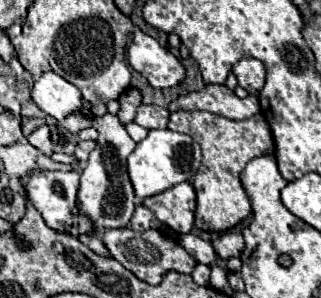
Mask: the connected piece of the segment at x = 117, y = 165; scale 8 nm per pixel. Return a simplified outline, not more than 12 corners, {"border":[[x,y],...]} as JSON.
{"border":[[114,114],[92,120],[98,146],[74,214],[94,232],[124,228],[136,210],[126,158],[136,142]]}

